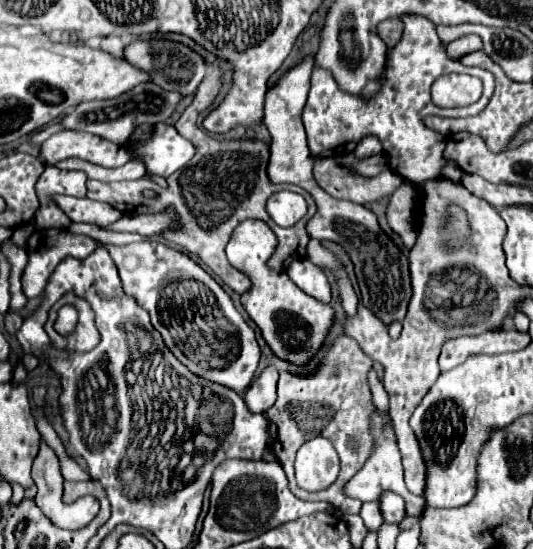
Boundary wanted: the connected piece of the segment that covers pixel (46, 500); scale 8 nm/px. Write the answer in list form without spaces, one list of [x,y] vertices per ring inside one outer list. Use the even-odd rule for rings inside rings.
[[[43,442],[41,444],[41,450],[33,462],[33,482],[37,486],[37,496],[35,496],[35,502],[37,506],[41,508],[41,512],[57,526],[57,528],[63,528],[67,530],[77,530],[87,526],[99,512],[99,502],[93,498],[93,496],[83,496],[79,500],[75,500],[73,504],[65,504],[63,502],[63,476],[61,476],[61,470],[59,470],[59,460],[57,456],[53,454],[53,450]]]

